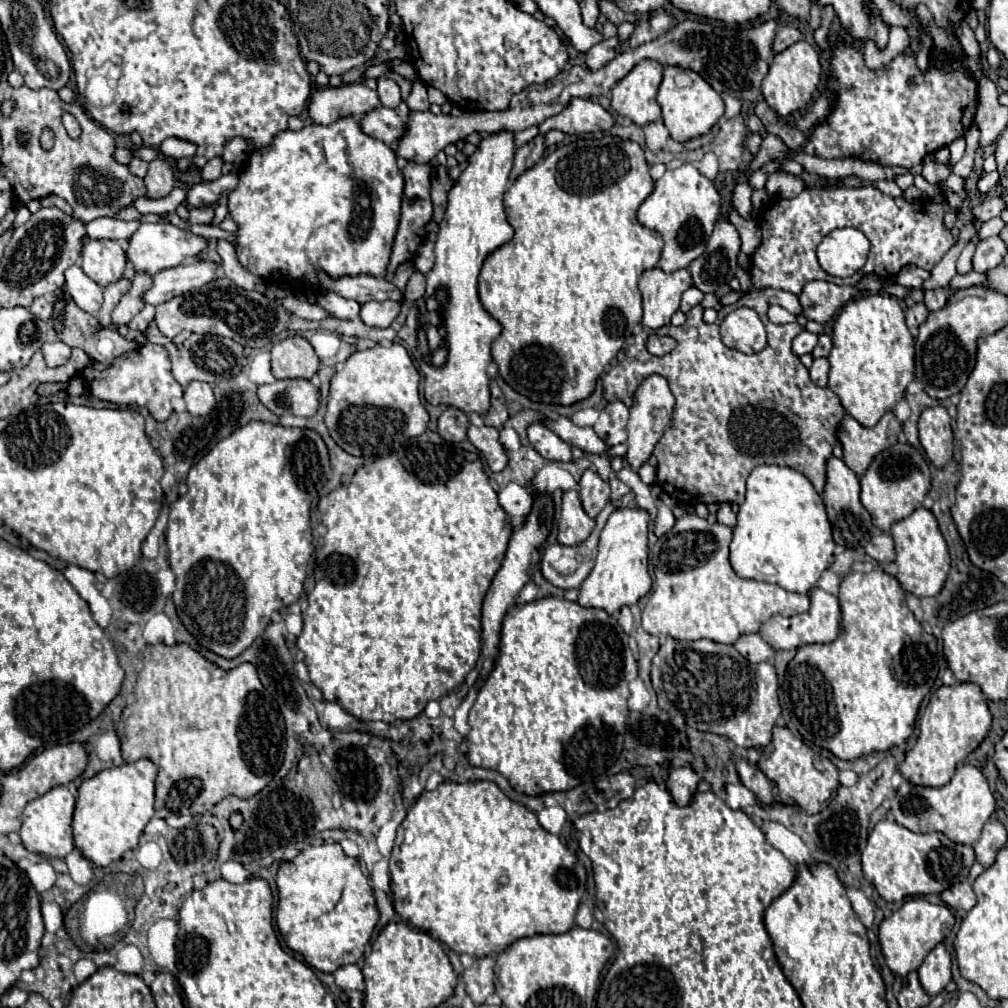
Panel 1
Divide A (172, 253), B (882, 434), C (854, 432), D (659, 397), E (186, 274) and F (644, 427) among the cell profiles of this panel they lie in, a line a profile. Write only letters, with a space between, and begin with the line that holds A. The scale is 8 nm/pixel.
A
B C
D F
E

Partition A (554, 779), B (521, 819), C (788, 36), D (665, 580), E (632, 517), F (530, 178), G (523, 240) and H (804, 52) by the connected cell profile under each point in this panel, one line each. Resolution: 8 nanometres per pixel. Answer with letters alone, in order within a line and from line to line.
A
B
C
D
E
F G
H

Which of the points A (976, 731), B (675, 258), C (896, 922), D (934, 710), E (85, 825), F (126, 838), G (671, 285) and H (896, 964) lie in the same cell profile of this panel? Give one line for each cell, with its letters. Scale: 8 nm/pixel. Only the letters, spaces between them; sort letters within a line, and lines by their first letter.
A D
B
C H
E F
G

